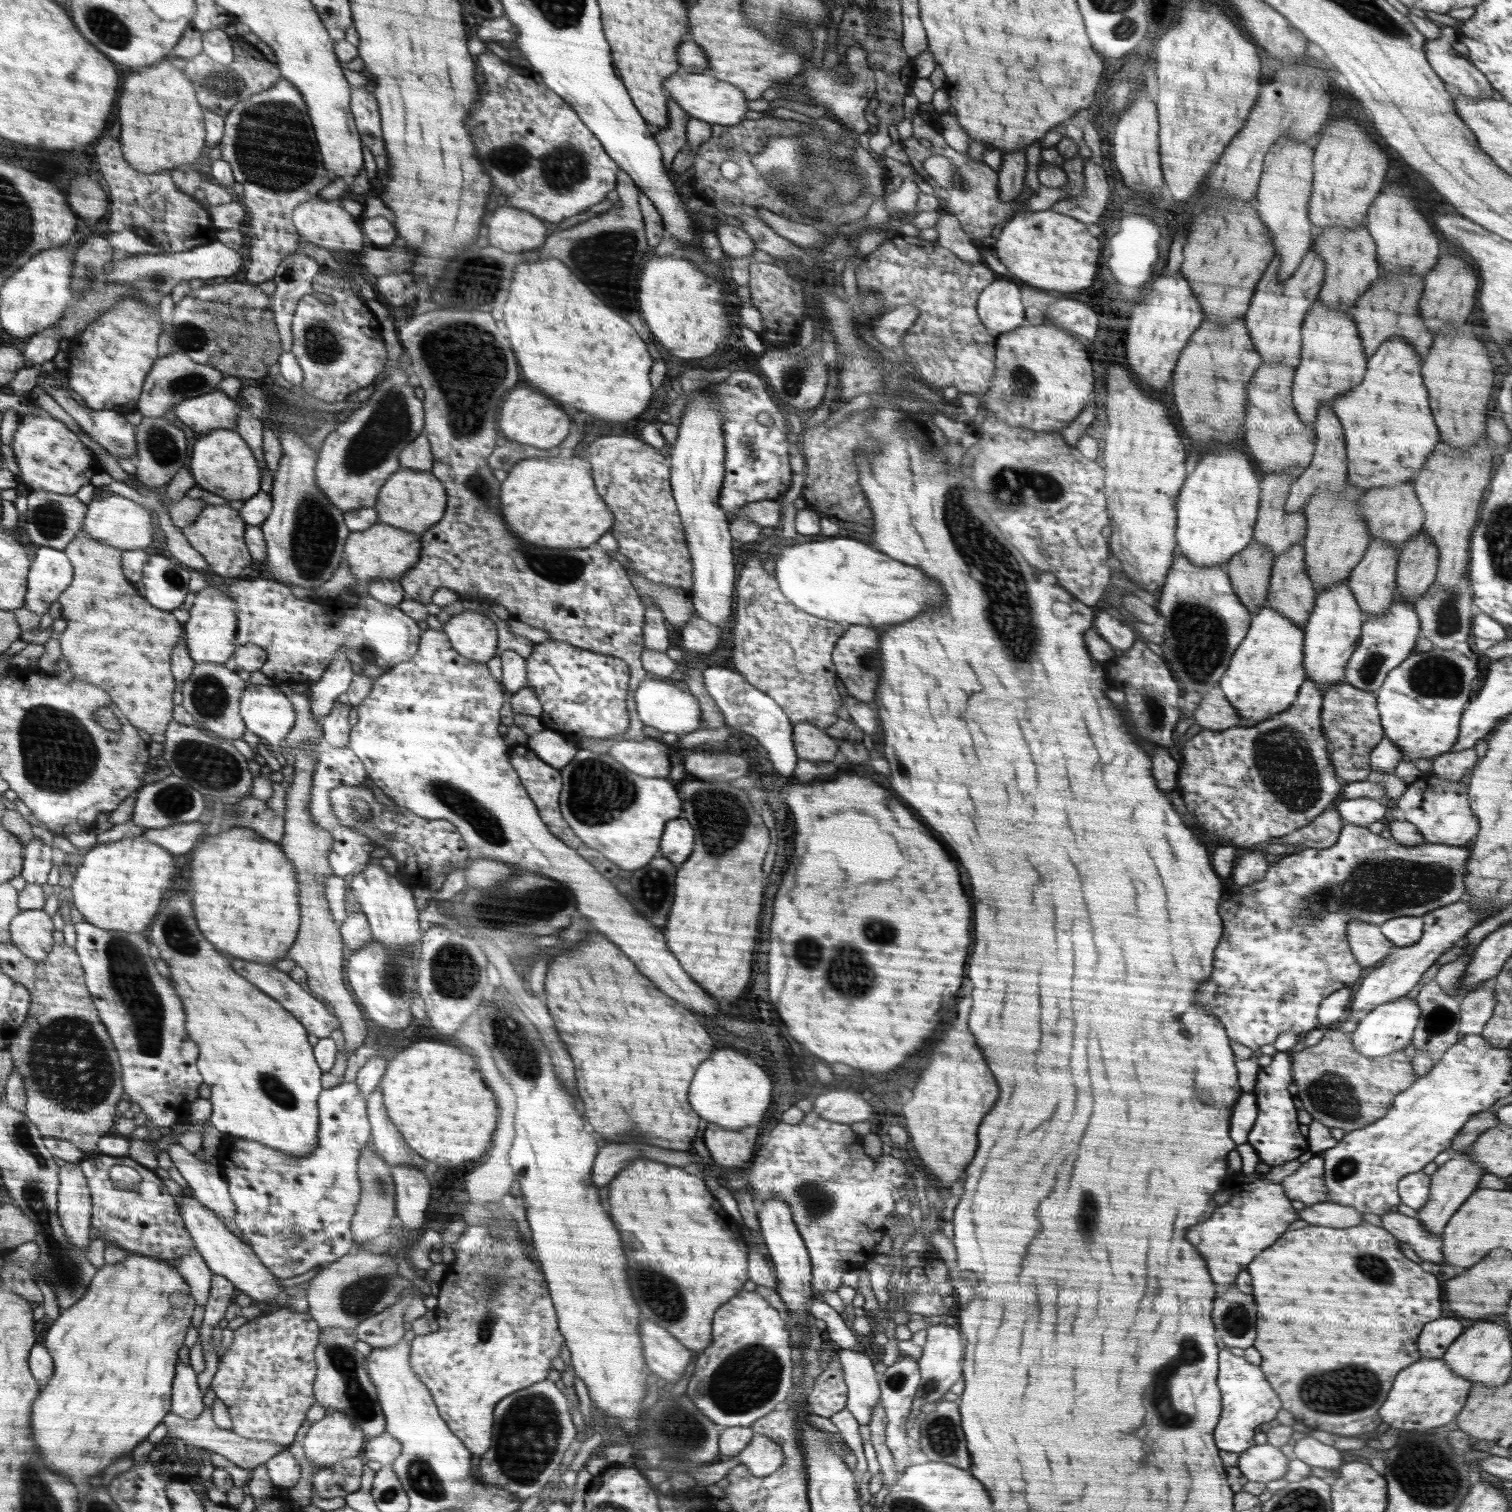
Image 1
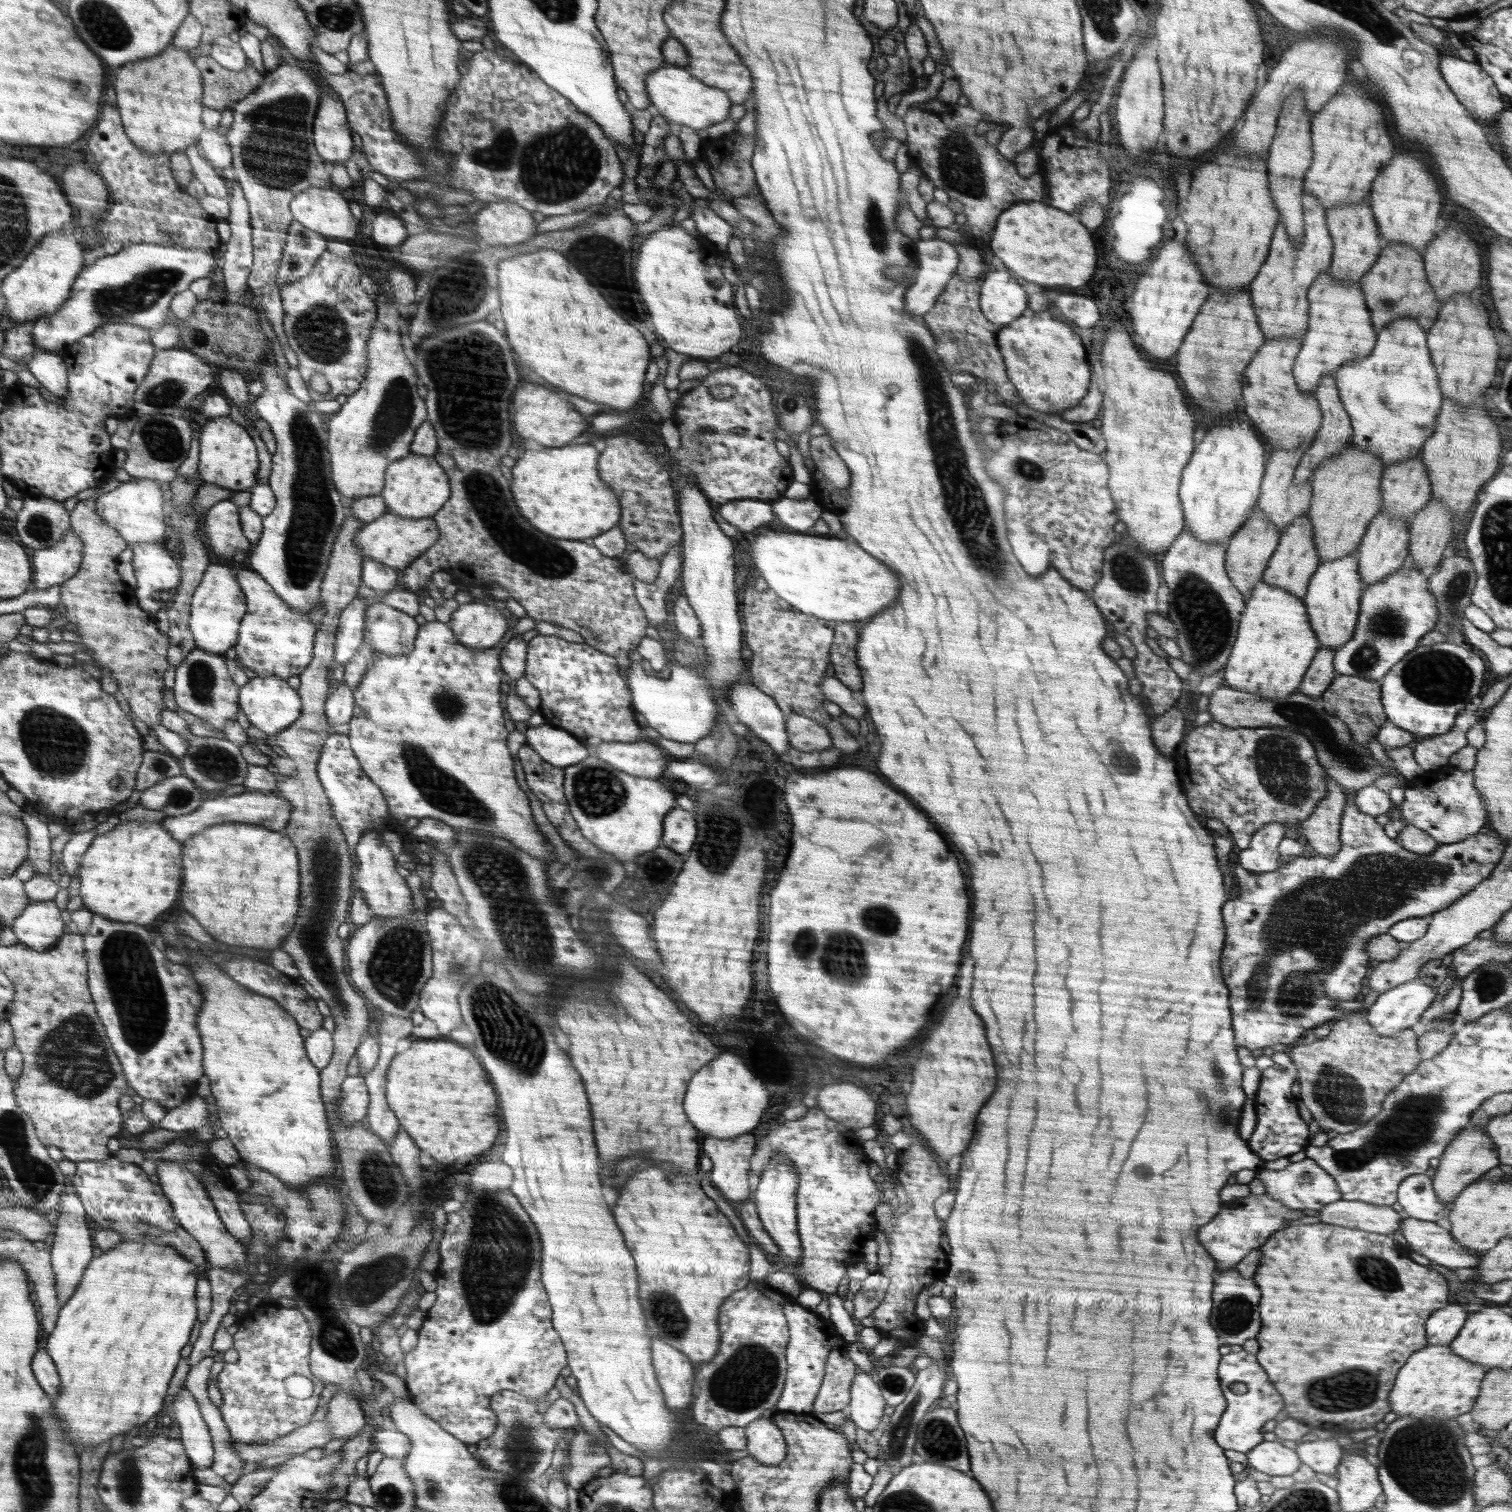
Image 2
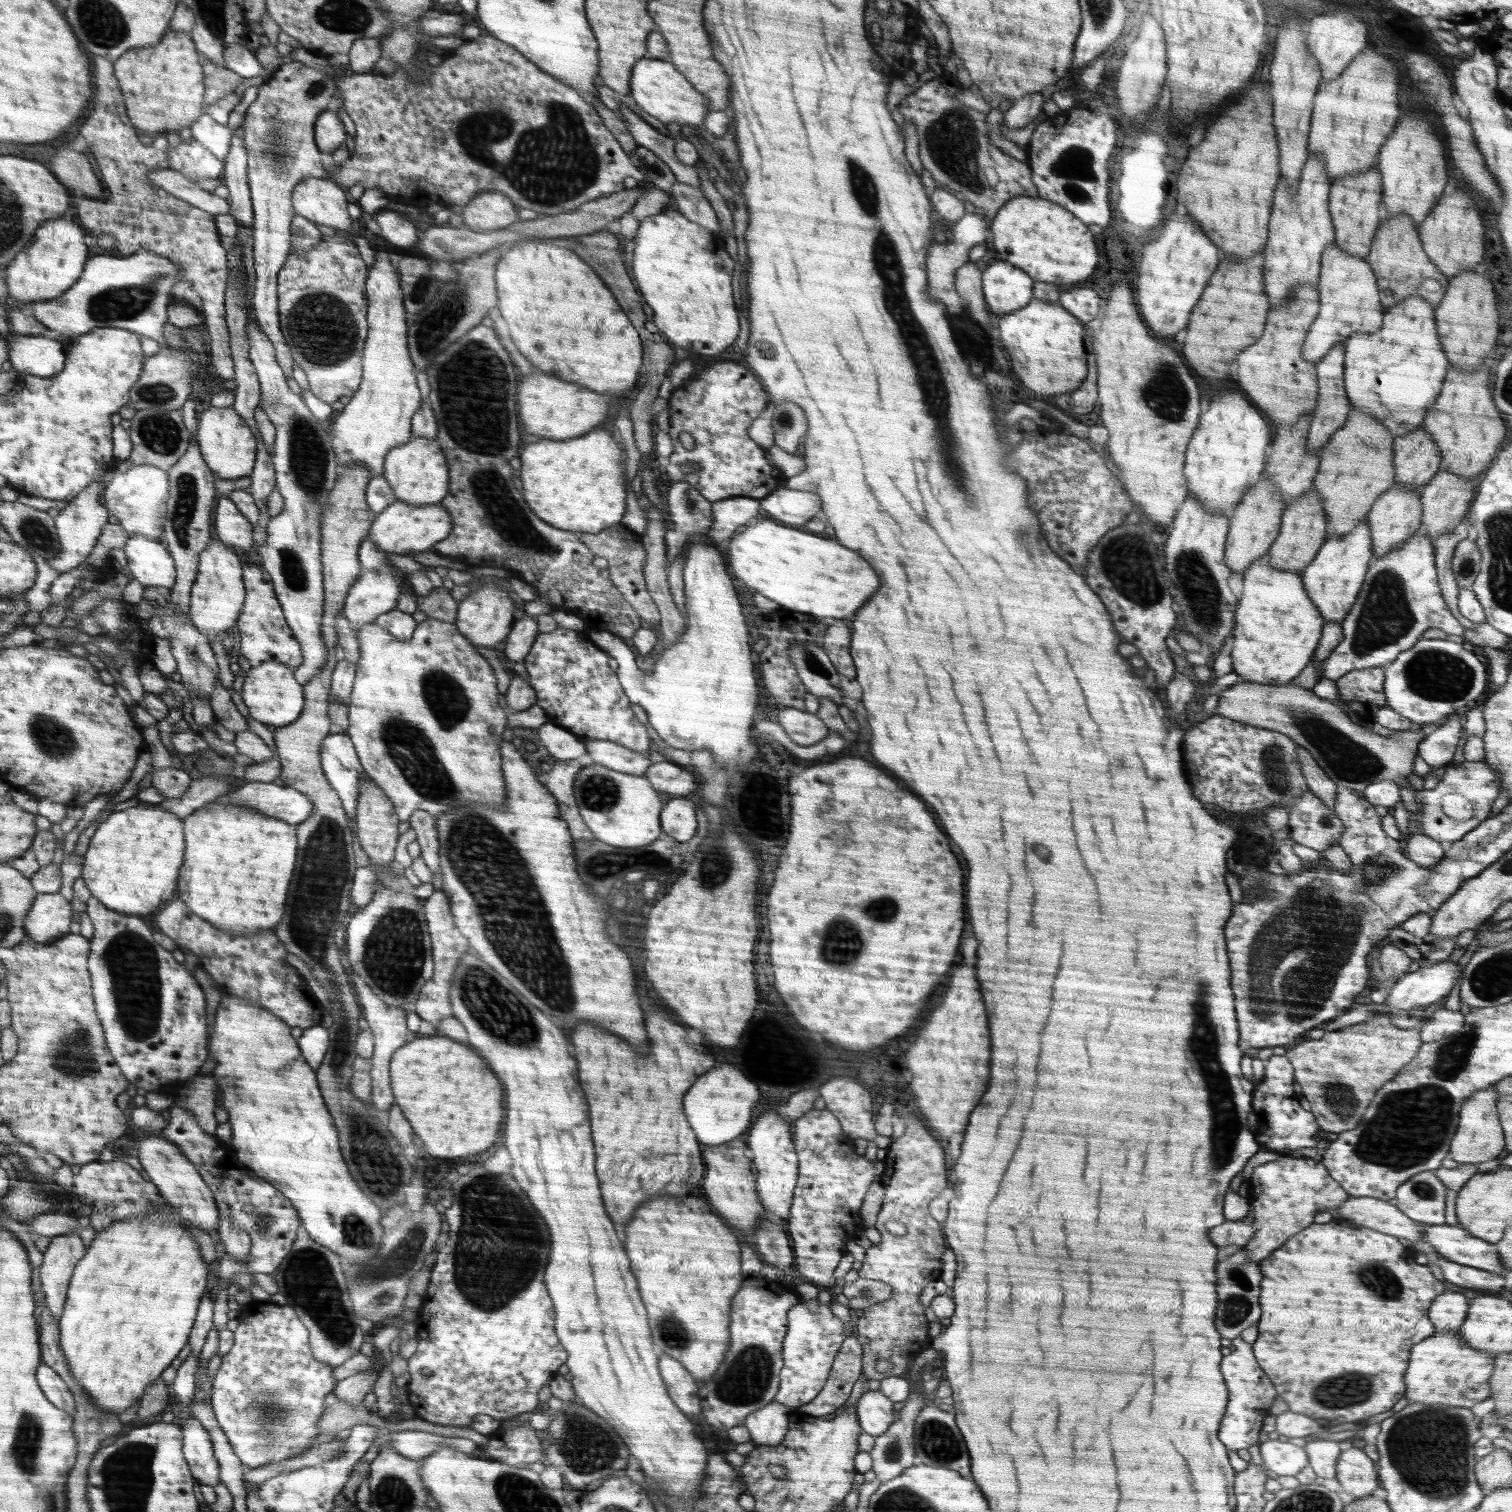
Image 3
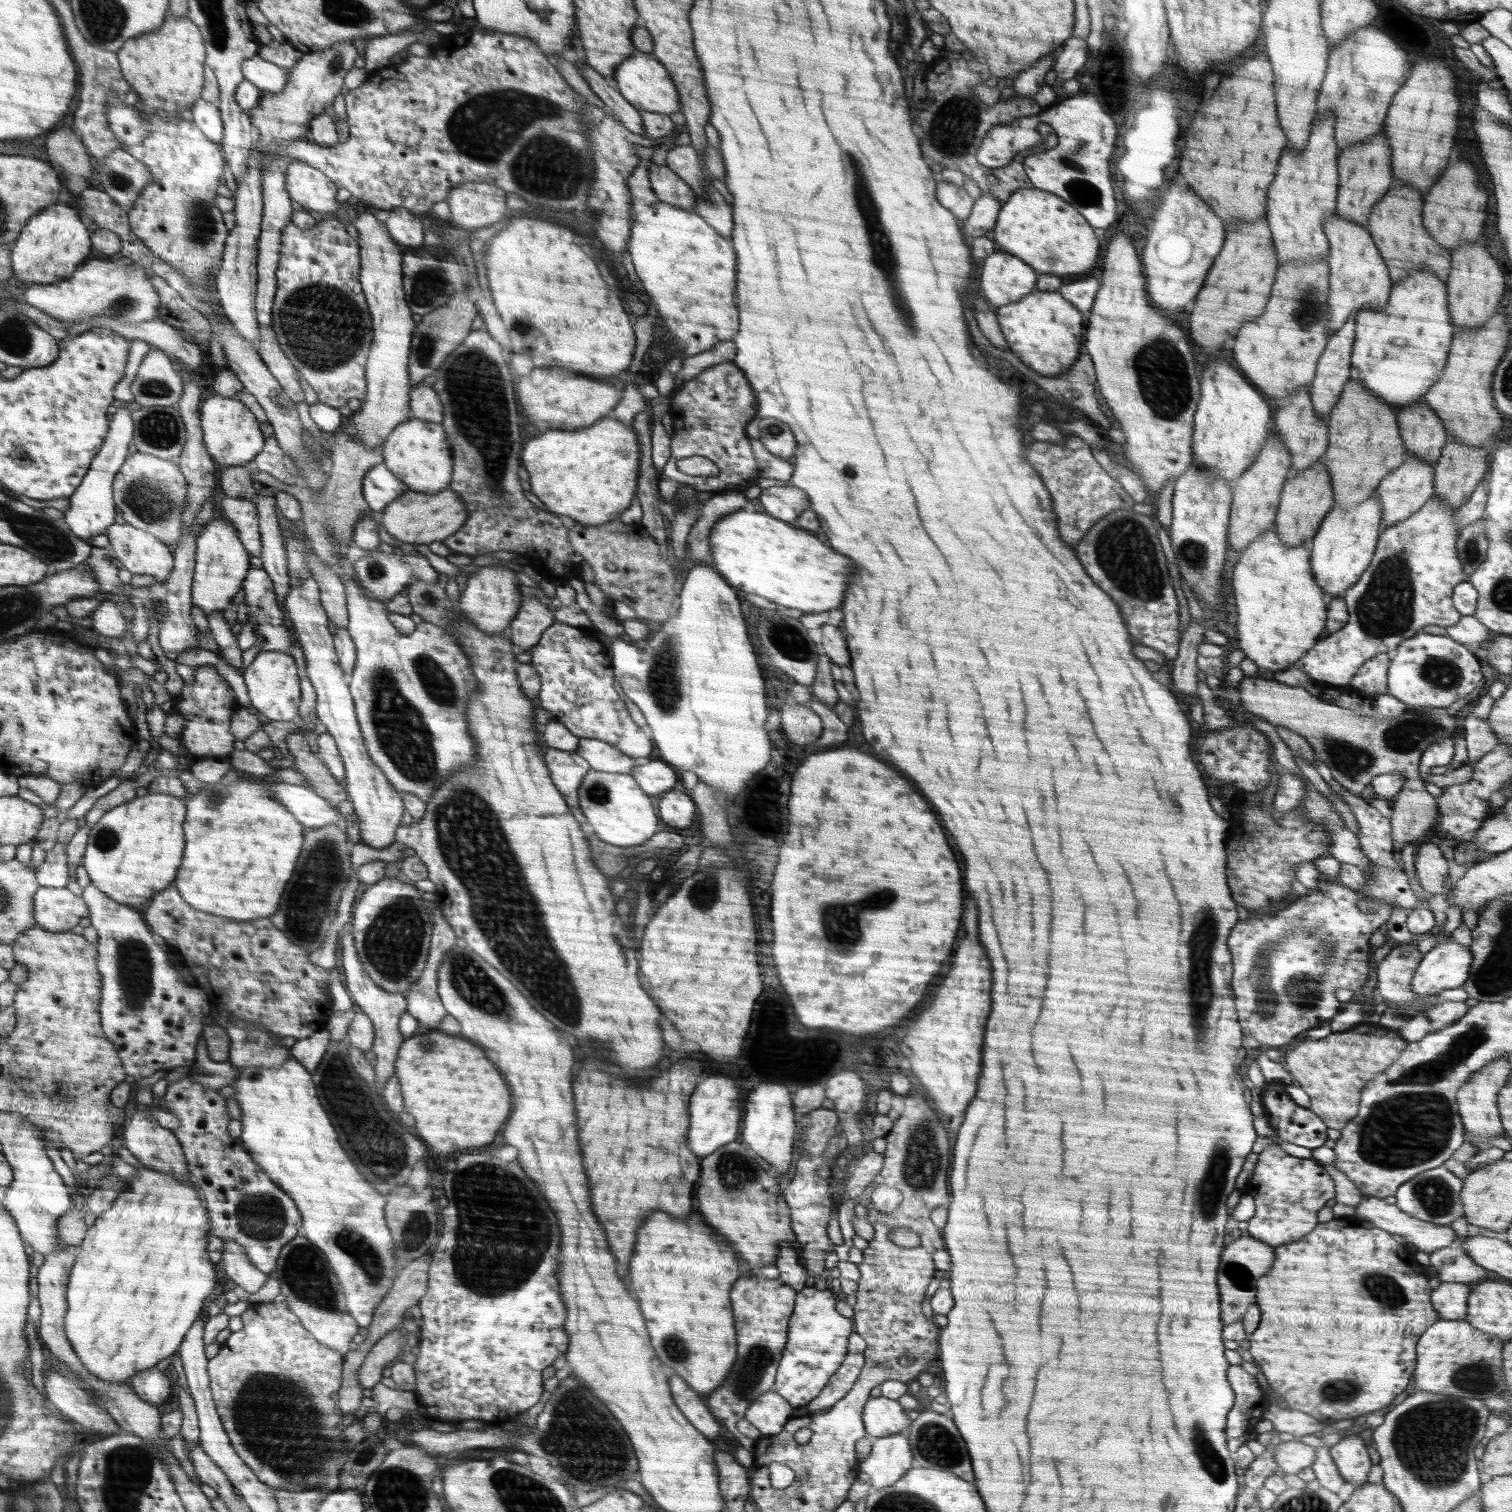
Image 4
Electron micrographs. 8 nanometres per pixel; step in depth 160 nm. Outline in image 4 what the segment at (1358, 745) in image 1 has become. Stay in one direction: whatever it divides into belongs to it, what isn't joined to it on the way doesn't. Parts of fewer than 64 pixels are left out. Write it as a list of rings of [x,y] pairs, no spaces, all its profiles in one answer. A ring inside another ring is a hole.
[[[1384,652],[1366,661],[1350,679],[1347,690],[1361,696],[1376,698],[1387,692],[1387,670],[1392,653]]]

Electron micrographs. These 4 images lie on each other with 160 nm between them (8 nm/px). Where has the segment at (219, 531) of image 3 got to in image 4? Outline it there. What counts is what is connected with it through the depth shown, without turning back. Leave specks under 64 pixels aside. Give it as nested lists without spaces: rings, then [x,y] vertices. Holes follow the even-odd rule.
[[[225,497],[221,504],[223,516],[235,526],[238,538],[248,554],[259,557],[262,548],[261,534],[253,503],[246,498]]]

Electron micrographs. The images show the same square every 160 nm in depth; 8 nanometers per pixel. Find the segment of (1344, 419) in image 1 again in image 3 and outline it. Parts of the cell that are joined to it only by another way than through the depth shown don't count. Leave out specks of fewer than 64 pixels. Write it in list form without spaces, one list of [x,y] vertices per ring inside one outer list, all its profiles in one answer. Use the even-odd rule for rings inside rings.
[[[1406,297],[1402,303],[1384,313],[1384,326],[1376,334],[1354,333],[1345,343],[1344,386],[1349,404],[1384,423],[1394,439],[1404,437],[1421,426],[1427,410],[1438,398],[1436,394],[1440,394],[1448,370],[1448,360],[1436,336],[1436,318],[1432,310],[1432,304],[1422,297]]]

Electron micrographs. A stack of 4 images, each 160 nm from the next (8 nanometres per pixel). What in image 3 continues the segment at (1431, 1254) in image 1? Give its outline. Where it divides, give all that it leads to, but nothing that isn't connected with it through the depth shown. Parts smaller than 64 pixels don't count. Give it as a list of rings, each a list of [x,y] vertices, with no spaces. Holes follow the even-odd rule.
[[[1425,1225],[1423,1228],[1424,1242],[1428,1242],[1439,1257],[1444,1257],[1463,1266],[1472,1266],[1480,1270],[1490,1270],[1500,1276],[1506,1270],[1500,1266],[1500,1257],[1496,1246],[1474,1238],[1459,1225]]]

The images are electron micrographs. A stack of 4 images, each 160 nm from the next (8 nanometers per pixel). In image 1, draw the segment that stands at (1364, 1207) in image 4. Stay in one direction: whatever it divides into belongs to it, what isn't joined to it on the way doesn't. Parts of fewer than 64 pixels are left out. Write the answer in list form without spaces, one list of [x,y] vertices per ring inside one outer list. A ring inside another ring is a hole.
[[[1327,1200],[1313,1205],[1307,1205],[1297,1211],[1298,1218],[1310,1225],[1328,1227],[1351,1227],[1364,1222],[1364,1213],[1358,1212],[1351,1206],[1342,1206]]]

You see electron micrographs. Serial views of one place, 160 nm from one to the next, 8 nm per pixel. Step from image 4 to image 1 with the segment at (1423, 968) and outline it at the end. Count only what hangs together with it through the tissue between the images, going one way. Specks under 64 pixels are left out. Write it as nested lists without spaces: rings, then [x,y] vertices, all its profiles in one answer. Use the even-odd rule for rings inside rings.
[[[1415,992],[1401,996],[1392,1002],[1376,1006],[1359,1021],[1355,1032],[1351,1034],[1355,1051],[1364,1057],[1384,1057],[1387,1054],[1402,1050],[1413,1039],[1419,1014]]]

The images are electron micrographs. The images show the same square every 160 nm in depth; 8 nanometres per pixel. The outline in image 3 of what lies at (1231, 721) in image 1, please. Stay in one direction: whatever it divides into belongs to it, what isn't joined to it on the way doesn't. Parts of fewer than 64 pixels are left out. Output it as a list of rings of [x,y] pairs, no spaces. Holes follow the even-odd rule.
[[[1251,680],[1236,683],[1221,691],[1216,714],[1250,726],[1287,734],[1297,746],[1305,748],[1315,758],[1324,774],[1338,787],[1359,794],[1374,782],[1390,780],[1399,783],[1408,778],[1413,772],[1420,741],[1446,722],[1442,718],[1433,724],[1394,730],[1390,737],[1382,737],[1310,689],[1292,682],[1260,684]]]

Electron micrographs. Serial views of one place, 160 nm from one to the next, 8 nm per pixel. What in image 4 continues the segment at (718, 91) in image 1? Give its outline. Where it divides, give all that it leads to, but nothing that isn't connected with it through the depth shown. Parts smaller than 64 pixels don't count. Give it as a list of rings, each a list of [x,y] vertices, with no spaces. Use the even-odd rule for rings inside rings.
[[[634,50],[627,60],[617,66],[611,83],[620,91],[620,95],[638,110],[668,115],[681,110],[680,94],[667,67],[650,53]]]

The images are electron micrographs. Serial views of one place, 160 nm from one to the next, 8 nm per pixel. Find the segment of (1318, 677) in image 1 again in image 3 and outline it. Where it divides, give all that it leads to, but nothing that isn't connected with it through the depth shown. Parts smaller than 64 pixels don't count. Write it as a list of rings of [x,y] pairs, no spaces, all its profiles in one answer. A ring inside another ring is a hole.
[[[1366,519],[1346,536],[1328,533],[1314,560],[1301,574],[1308,598],[1316,605],[1325,623],[1342,624],[1360,593],[1372,561],[1372,539]]]

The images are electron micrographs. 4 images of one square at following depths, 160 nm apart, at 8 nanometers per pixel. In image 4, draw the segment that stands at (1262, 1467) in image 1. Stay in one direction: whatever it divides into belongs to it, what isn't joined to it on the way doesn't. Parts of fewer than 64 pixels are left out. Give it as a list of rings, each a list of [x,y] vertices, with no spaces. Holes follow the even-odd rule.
[[[1300,1440],[1281,1442],[1275,1446],[1273,1457],[1279,1470],[1286,1474],[1296,1474],[1303,1468],[1308,1468],[1316,1458],[1316,1448]]]

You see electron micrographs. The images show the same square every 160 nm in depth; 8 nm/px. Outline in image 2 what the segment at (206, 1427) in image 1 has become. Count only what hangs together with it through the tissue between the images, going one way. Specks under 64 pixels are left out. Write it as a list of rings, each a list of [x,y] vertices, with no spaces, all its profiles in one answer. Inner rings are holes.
[[[312,1421],[280,1438],[265,1443],[244,1444],[234,1440],[233,1449],[245,1462],[258,1462],[272,1457],[287,1459],[291,1455],[303,1454],[310,1448],[324,1447],[331,1440],[329,1424]]]

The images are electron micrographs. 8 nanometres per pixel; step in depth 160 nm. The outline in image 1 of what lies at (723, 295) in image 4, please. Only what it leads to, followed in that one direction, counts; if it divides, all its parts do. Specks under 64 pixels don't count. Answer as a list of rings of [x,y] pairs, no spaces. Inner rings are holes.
[[[651,252],[642,269],[642,282],[640,282],[640,308],[644,314],[644,320],[648,328],[652,330],[654,338],[670,350],[672,356],[690,360],[690,358],[704,358],[718,350],[718,344],[724,342],[724,338],[730,334],[730,322],[724,314],[722,300],[722,286],[716,278],[710,278],[695,267],[693,262],[682,260],[674,254],[659,257]]]

